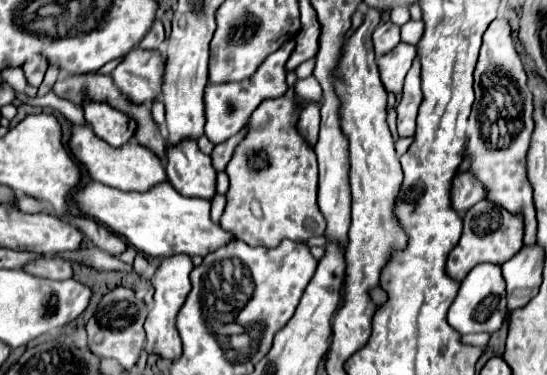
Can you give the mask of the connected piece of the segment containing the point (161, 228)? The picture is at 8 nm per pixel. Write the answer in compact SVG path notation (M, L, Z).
M91 182L73 194L85 216L105 224L115 234L123 236L133 248L147 256L207 256L209 252L229 244L235 236L225 232L209 216L209 200L189 198L179 194L169 182L151 188L149 192L119 192L117 188Z

